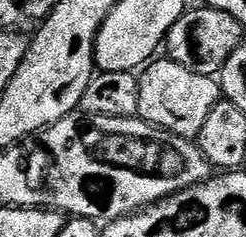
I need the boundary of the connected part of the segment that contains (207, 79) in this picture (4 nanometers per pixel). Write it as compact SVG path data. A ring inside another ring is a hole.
M166 58L152 59L142 69L138 82L138 119L148 120L153 126L184 136L186 140L199 137L201 126L205 126L205 118L209 118L209 110L213 110L213 106L217 106L221 99L216 77L185 70L185 66Z

